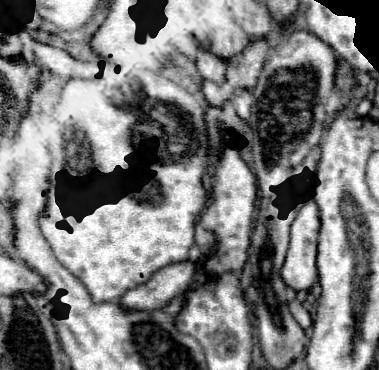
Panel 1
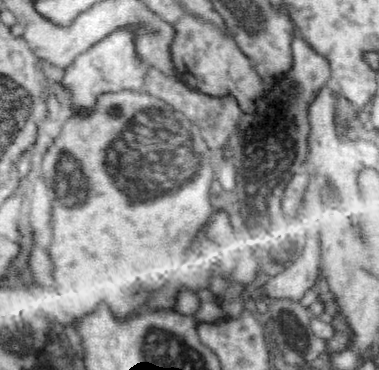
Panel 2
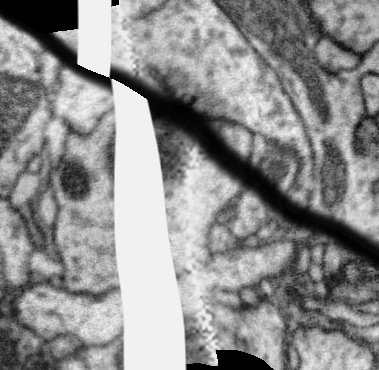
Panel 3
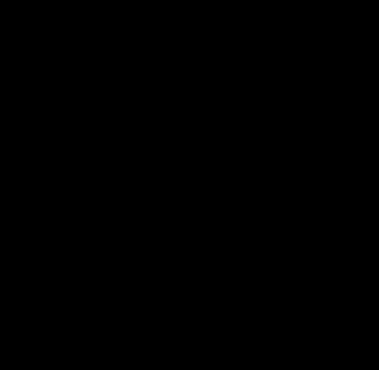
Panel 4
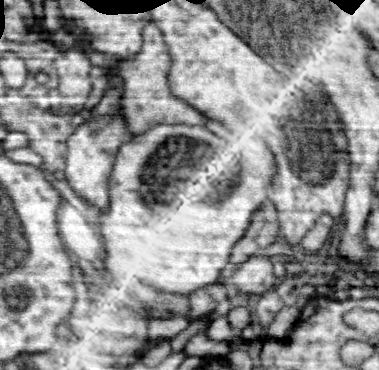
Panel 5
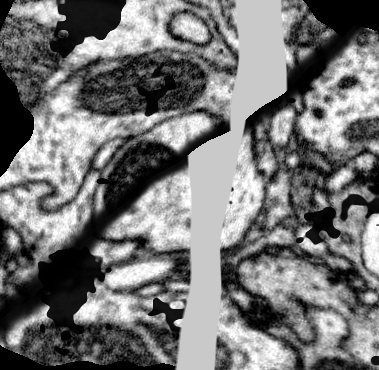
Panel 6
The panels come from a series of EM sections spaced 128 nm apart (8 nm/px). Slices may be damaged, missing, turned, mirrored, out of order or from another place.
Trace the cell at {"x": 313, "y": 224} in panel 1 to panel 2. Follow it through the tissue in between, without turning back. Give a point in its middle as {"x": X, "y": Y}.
{"x": 301, "y": 277}

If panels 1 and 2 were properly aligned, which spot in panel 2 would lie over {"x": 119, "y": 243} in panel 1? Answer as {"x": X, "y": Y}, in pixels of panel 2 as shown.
{"x": 107, "y": 262}

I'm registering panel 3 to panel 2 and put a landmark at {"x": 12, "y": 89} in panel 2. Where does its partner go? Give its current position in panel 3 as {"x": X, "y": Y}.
{"x": 10, "y": 82}

